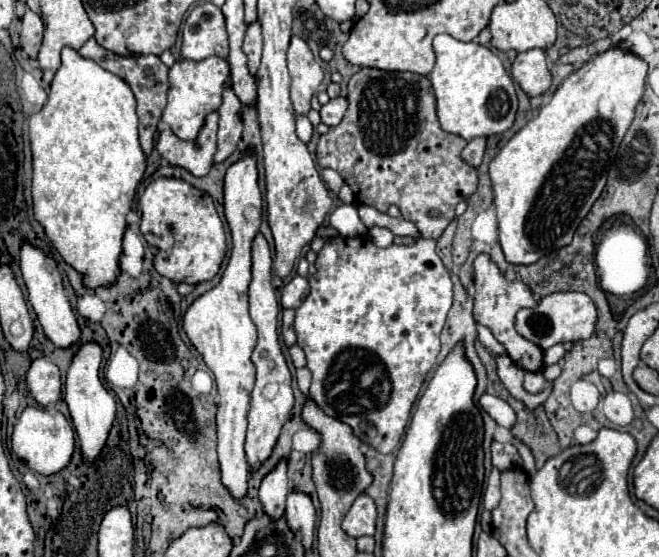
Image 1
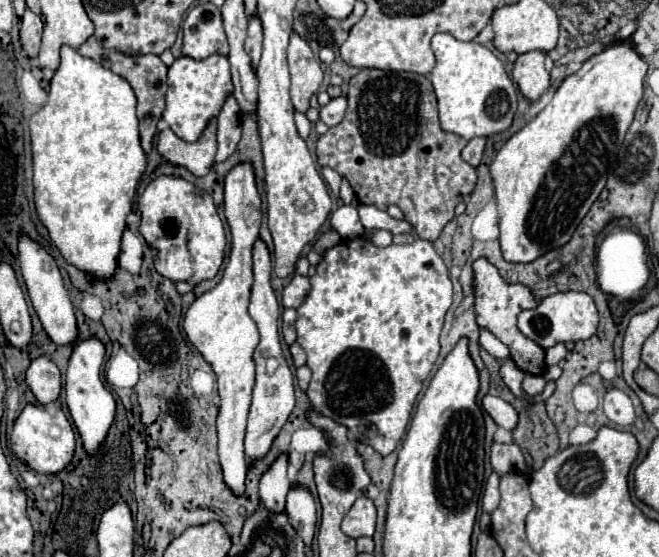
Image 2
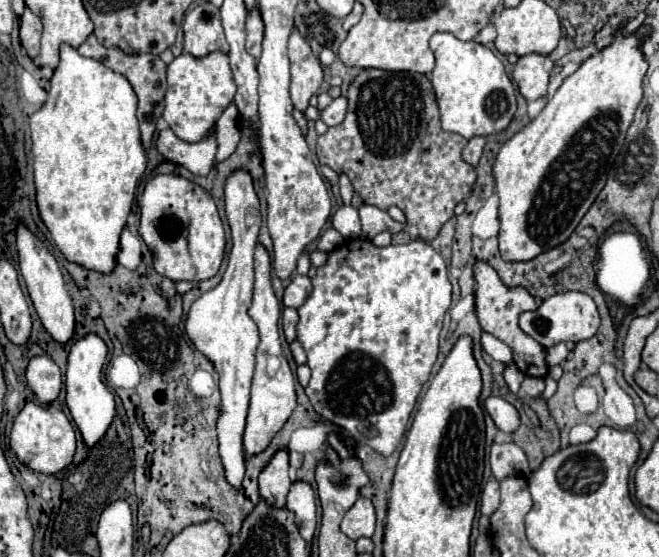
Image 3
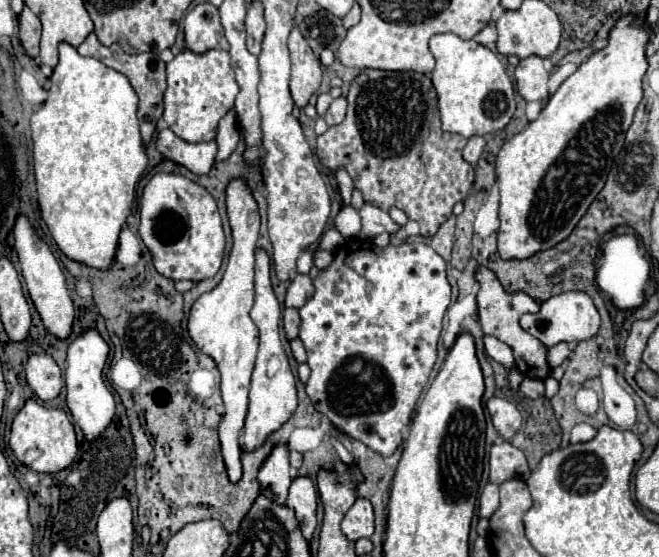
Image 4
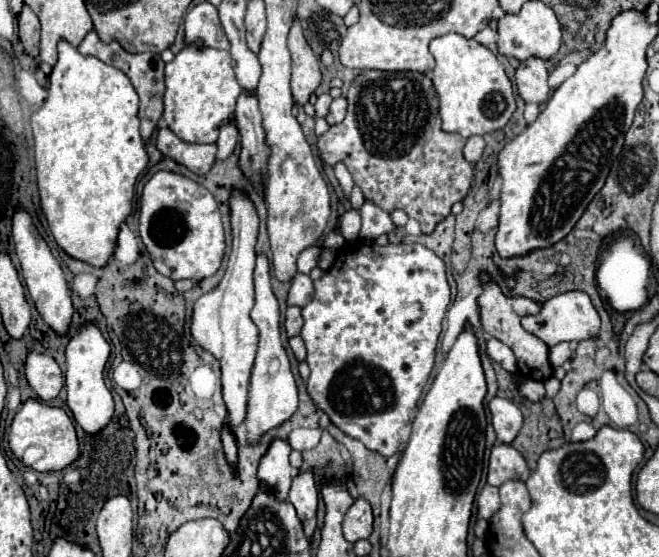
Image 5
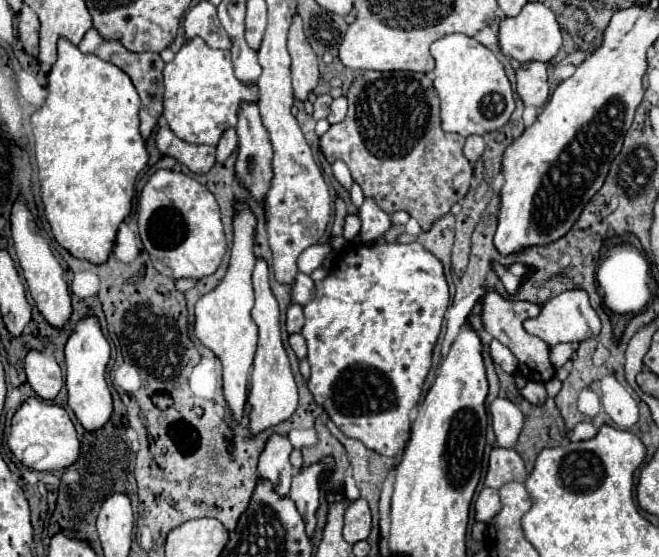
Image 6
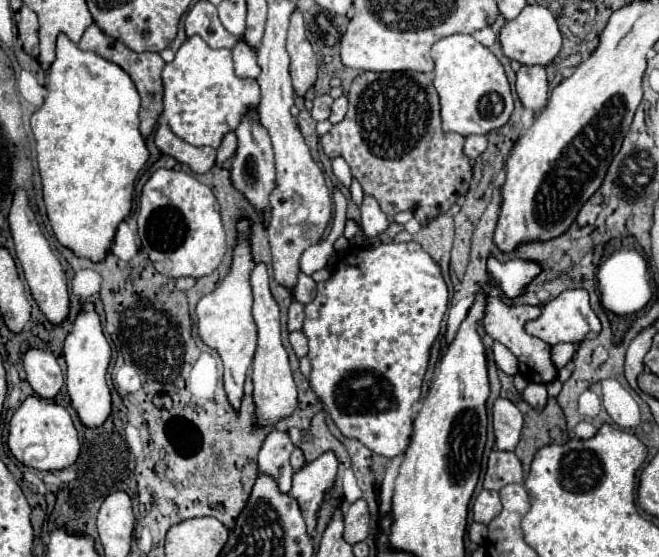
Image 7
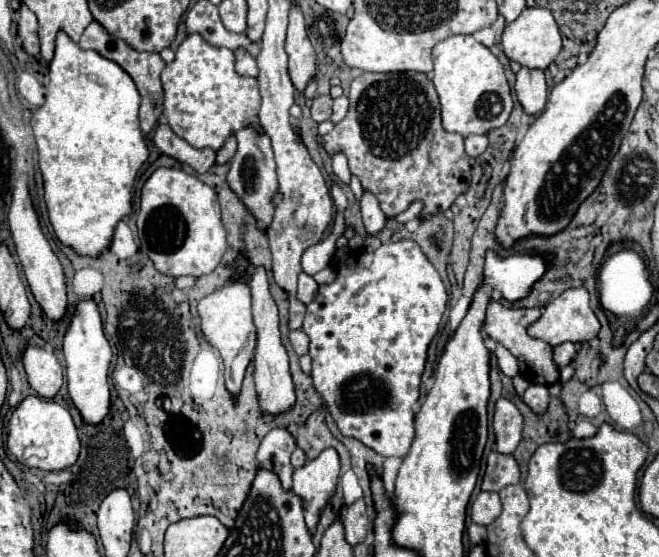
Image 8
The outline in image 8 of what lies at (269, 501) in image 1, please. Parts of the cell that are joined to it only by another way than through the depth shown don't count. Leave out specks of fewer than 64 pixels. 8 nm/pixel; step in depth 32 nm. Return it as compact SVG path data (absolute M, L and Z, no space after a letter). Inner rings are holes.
M274 428L270 430L258 448L258 462L264 464L264 468L272 468L280 482L284 484L284 488L292 486L292 464L290 464L290 456L296 448L296 440L294 436L288 432L288 428ZM274 458L274 462L272 462Z

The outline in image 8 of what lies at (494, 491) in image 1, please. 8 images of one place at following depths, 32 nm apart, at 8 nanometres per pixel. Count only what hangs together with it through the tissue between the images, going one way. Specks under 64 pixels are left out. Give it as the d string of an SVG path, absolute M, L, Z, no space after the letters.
M480 492L476 502L472 504L472 522L488 526L496 516L500 516L502 504L496 492Z

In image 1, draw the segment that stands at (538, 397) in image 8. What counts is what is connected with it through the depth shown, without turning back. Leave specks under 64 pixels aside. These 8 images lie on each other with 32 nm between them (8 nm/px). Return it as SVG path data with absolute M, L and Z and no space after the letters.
M526 372L524 376L524 390L530 394L538 394L546 388L546 378L540 372Z

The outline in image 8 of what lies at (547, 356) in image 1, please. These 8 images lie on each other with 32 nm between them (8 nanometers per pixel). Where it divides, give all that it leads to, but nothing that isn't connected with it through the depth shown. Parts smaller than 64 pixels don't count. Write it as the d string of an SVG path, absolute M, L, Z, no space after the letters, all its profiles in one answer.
M572 342L558 344L558 346L554 348L554 360L556 360L558 368L564 368L564 366L568 366L568 364L572 362L574 354L576 354L576 344L572 344Z

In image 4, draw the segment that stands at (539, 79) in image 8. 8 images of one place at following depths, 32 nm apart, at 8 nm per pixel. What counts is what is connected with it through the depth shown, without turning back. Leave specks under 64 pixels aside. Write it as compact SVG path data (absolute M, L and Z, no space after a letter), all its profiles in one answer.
M528 56L520 60L514 78L518 92L526 102L542 102L548 98L548 72L540 56Z

